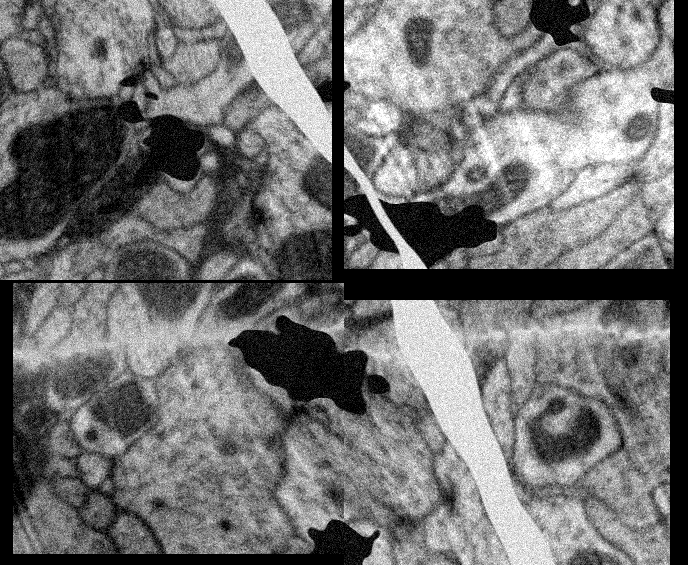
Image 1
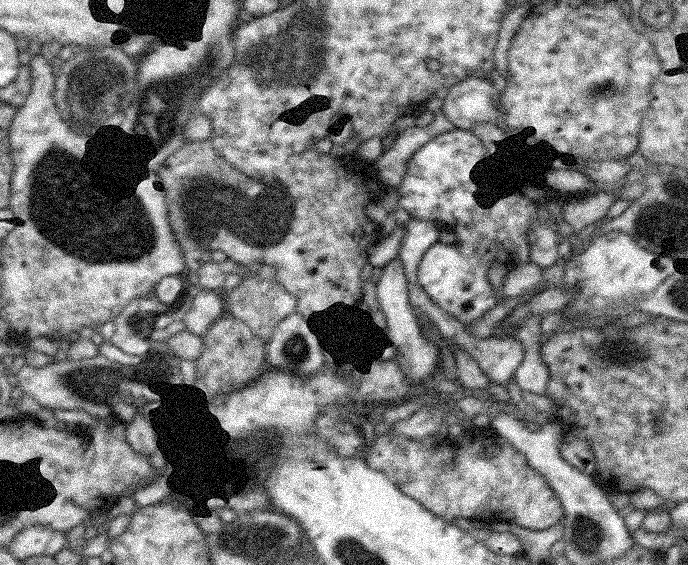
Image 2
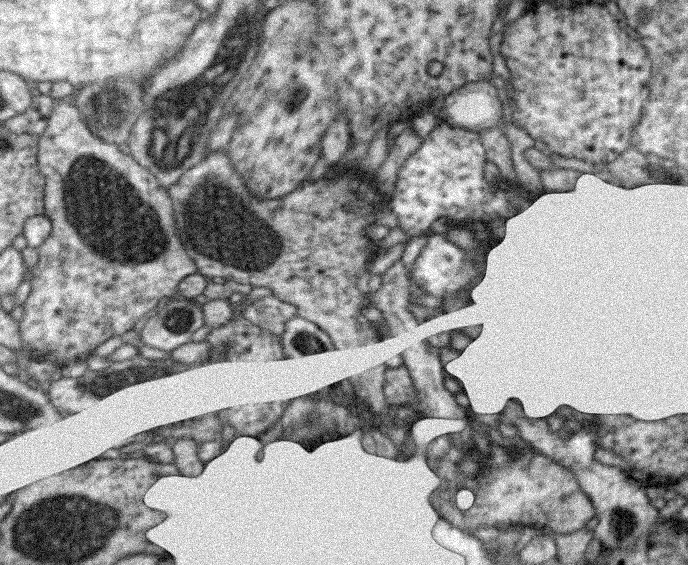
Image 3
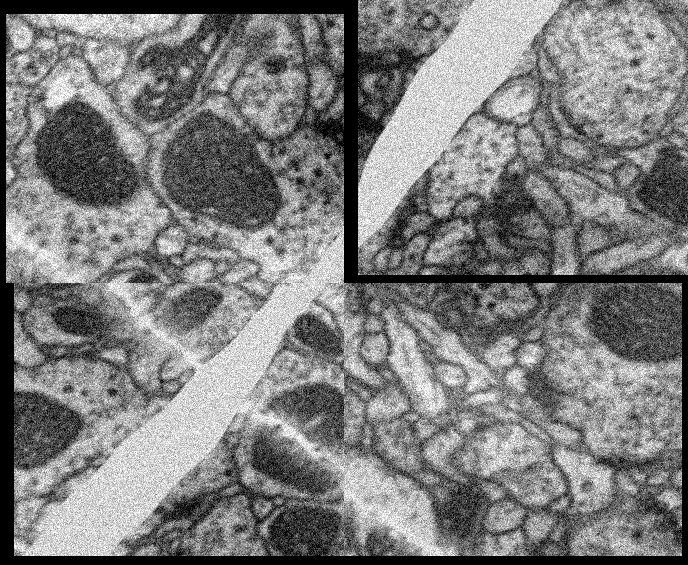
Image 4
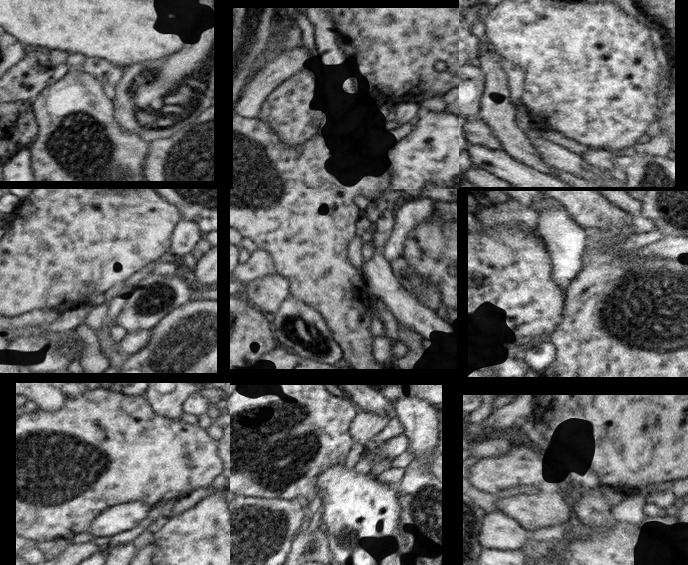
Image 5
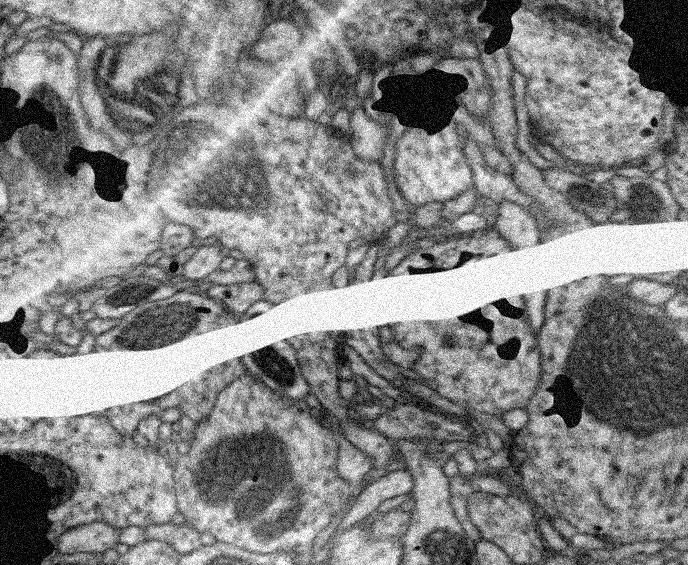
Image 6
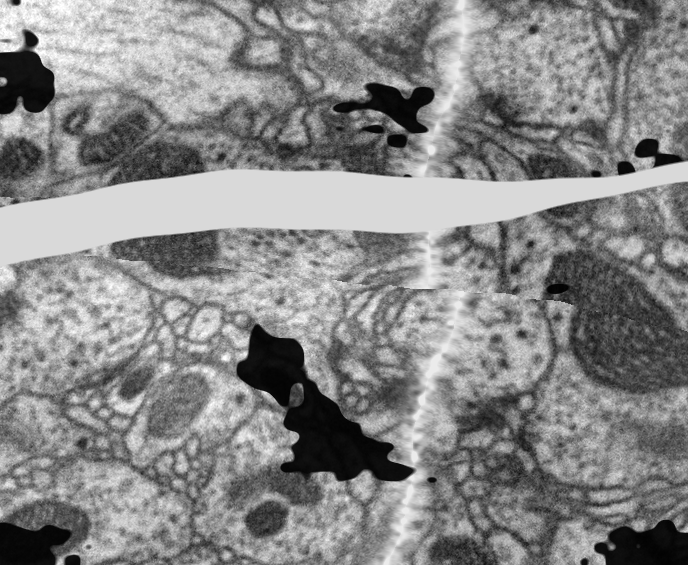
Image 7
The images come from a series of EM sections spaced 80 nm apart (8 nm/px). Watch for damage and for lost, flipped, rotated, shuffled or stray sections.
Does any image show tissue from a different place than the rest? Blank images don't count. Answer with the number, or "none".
1

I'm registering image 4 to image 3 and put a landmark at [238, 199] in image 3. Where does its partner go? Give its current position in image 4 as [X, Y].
[236, 139]

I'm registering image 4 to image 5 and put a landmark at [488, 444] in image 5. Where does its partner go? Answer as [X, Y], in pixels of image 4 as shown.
[483, 426]

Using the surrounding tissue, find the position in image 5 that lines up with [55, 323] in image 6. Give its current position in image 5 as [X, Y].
[77, 348]

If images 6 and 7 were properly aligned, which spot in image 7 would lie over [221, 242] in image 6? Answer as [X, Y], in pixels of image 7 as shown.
[217, 306]

